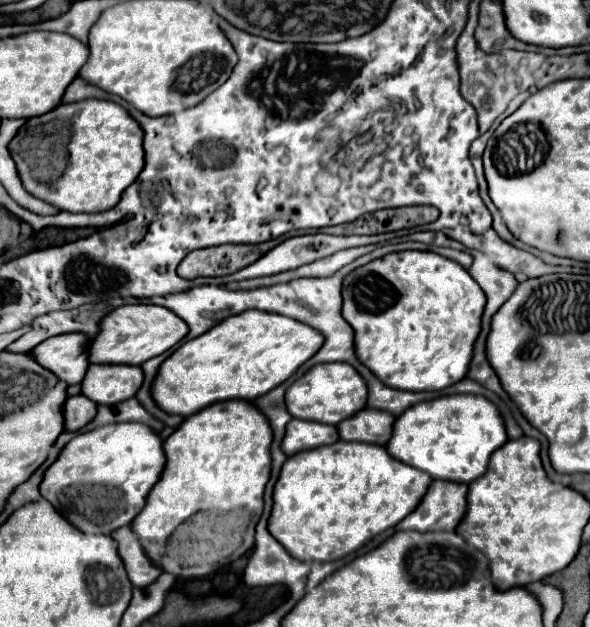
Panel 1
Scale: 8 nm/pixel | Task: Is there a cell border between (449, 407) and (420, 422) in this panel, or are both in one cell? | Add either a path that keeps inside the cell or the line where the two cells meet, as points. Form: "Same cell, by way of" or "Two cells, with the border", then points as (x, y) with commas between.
Same cell, by way of (420, 421)

